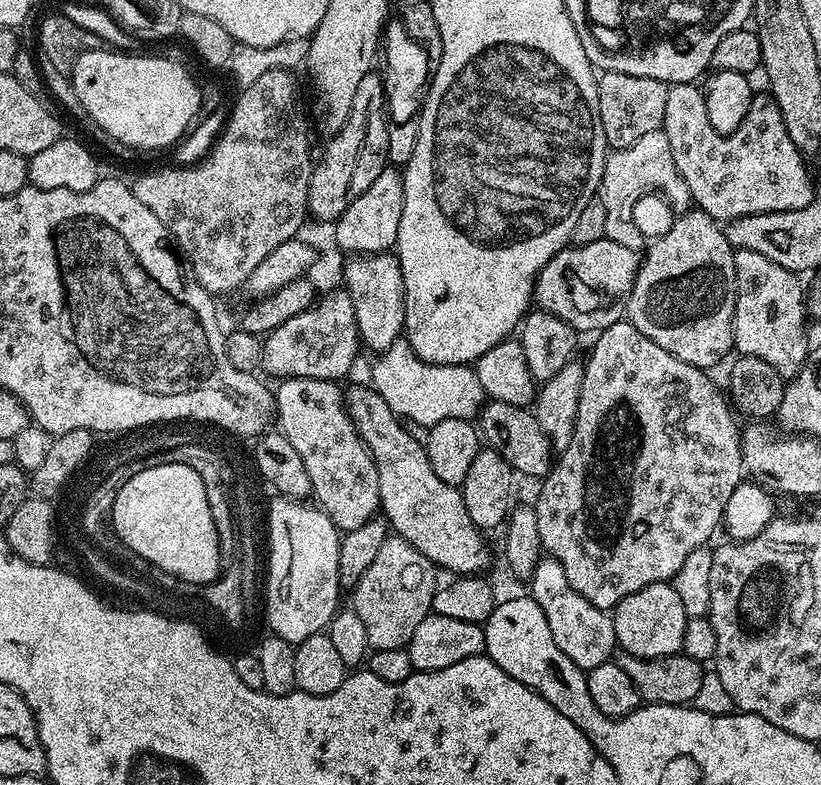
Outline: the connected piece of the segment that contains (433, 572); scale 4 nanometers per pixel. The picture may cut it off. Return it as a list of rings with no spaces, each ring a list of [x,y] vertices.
[[[392,534],[389,535],[386,542],[382,542],[374,562],[370,562],[366,574],[362,574],[358,586],[351,589],[350,592],[350,596],[352,596],[350,608],[351,611],[358,614],[358,618],[362,618],[362,622],[366,625],[369,649],[407,648],[410,638],[414,638],[414,630],[420,625],[422,618],[426,618],[432,612],[432,599],[438,587],[436,575],[438,575],[436,565],[431,564],[418,550],[414,550],[414,546],[410,546],[410,542],[406,542],[401,536]]]

